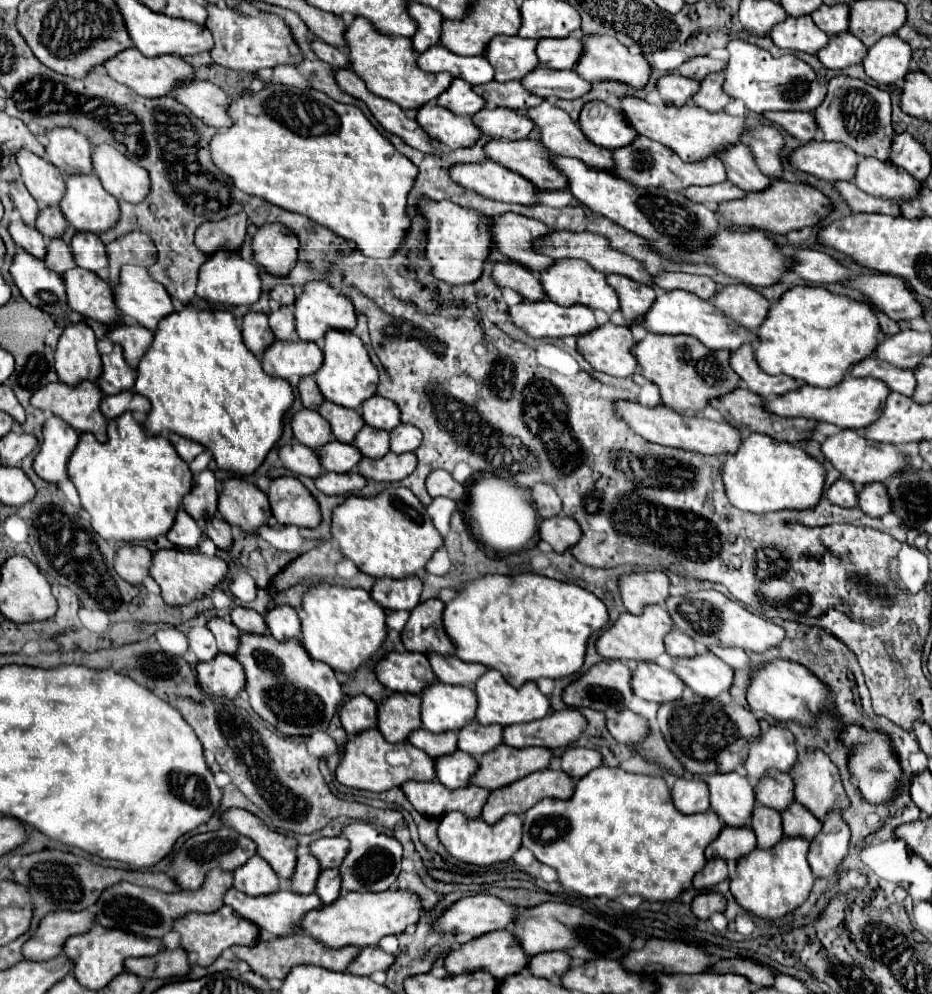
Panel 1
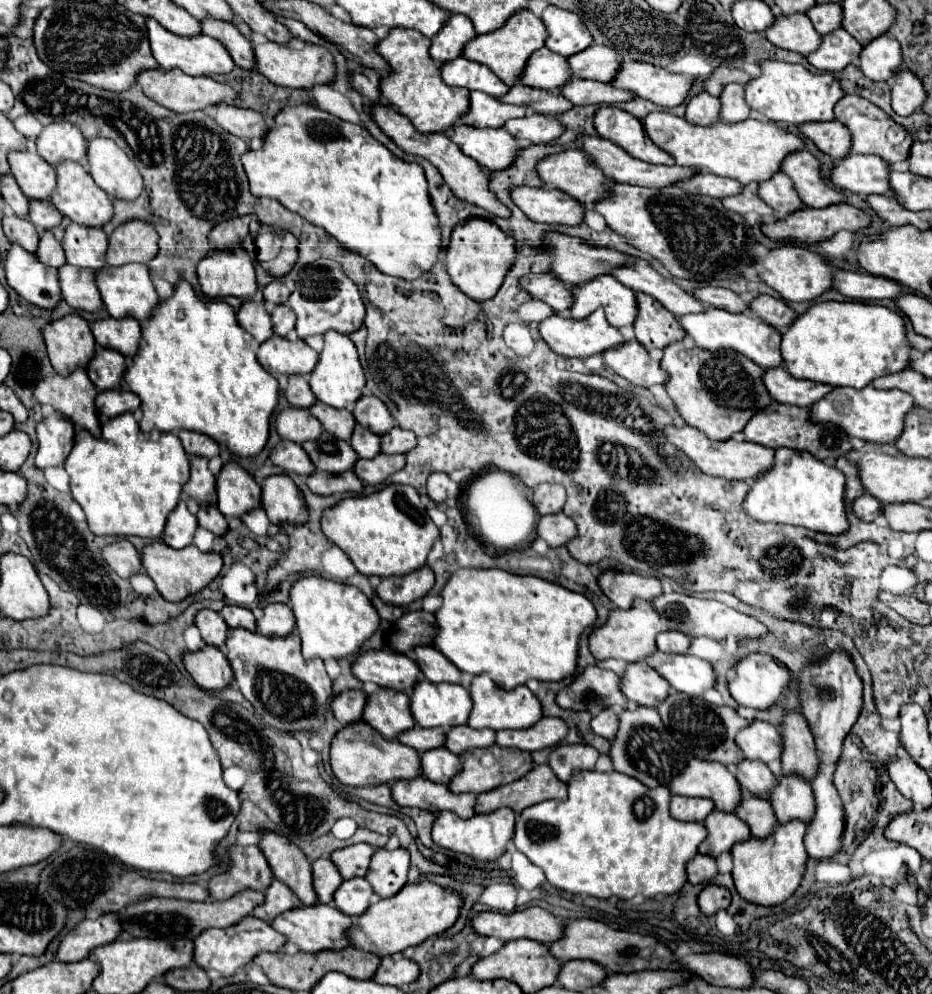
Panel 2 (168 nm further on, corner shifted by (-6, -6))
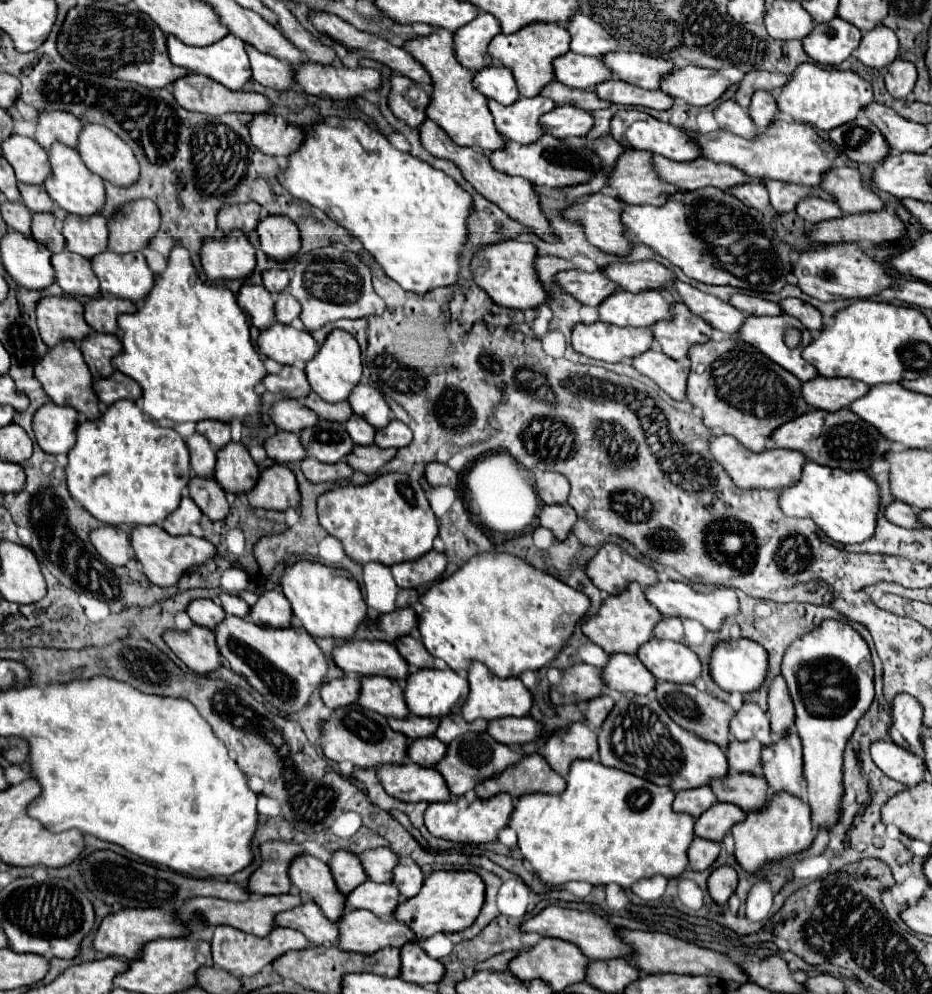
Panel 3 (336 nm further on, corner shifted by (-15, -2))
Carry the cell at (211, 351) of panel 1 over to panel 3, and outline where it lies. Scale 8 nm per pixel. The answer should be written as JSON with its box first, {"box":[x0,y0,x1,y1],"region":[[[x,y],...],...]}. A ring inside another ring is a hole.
{"box":[115,244,265,426],"region":[[[175,244],[167,258],[167,268],[157,274],[145,304],[133,314],[121,314],[117,320],[117,336],[123,344],[115,356],[115,368],[141,384],[143,412],[151,420],[169,418],[173,422],[201,422],[241,418],[249,426],[259,424],[259,394],[255,386],[263,380],[265,366],[251,344],[247,316],[237,304],[235,294],[217,284],[205,284],[189,258],[187,248]]]}

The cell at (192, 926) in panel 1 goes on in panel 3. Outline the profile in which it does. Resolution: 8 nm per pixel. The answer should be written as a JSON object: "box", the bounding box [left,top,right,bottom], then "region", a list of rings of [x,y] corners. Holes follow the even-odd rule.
{"box":[211,926,309,978],"region":[[[217,926],[211,940],[211,948],[213,948],[213,960],[217,966],[221,966],[223,970],[231,972],[237,978],[245,978],[245,976],[259,974],[267,964],[273,964],[273,960],[277,960],[285,952],[309,948],[309,940],[297,930],[279,928],[279,926],[267,938],[259,938],[259,936],[235,930],[231,926]]]}

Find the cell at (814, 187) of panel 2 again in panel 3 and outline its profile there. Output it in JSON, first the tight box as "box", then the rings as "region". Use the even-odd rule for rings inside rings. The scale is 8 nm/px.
{"box":[821,166,885,214],"region":[[[837,166],[823,176],[821,188],[831,192],[837,198],[837,206],[843,214],[861,214],[861,212],[879,212],[885,202],[867,186],[857,168]]]}

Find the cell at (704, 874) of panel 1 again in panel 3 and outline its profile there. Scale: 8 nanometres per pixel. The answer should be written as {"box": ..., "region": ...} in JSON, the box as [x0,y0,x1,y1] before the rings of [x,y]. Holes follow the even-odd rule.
{"box":[687,836,719,872],"region":[[[695,836],[695,840],[687,850],[687,856],[689,856],[689,868],[693,868],[695,872],[701,872],[709,868],[719,856],[719,842],[711,842]]]}

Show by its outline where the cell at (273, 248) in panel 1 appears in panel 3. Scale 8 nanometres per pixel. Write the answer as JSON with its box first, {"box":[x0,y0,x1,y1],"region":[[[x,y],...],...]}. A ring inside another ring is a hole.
{"box":[257,216,301,262],"region":[[[267,216],[259,222],[257,234],[261,240],[261,250],[277,262],[289,260],[301,248],[299,228],[287,216]]]}

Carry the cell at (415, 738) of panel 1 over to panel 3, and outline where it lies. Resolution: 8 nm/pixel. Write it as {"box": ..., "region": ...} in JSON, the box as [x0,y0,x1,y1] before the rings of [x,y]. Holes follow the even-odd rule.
{"box":[387,714,439,740],"region":[[[411,714],[401,720],[387,718],[387,722],[391,724],[391,728],[395,728],[397,732],[403,732],[411,740],[421,738],[421,736],[433,736],[439,726],[439,720],[435,720],[435,718],[419,718],[419,716],[411,716]]]}

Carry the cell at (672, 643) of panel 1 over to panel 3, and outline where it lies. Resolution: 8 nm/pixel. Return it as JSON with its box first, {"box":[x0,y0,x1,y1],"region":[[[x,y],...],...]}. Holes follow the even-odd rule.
{"box":[653,616,683,642],"region":[[[671,616],[671,618],[663,618],[653,632],[655,638],[665,638],[665,640],[675,640],[681,642],[683,640],[683,624],[679,618]]]}

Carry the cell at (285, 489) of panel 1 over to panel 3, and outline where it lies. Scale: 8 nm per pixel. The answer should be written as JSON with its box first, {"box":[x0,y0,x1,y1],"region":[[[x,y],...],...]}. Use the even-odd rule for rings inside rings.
{"box":[247,464,299,510],"region":[[[273,464],[259,474],[255,488],[247,492],[247,500],[253,508],[265,510],[297,508],[299,506],[297,480],[287,466]]]}

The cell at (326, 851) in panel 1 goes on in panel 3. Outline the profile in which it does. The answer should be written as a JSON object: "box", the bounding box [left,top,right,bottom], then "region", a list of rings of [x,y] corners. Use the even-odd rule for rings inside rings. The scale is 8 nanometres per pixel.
{"box":[361,848,399,882],"region":[[[391,848],[367,850],[361,856],[361,864],[373,882],[391,882],[393,868],[399,864],[399,856]]]}

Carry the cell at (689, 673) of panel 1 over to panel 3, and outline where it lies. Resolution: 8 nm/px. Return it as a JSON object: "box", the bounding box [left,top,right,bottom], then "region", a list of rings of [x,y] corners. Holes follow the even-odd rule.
{"box":[637,638,701,684],"region":[[[651,638],[639,648],[637,656],[659,682],[691,684],[701,672],[699,658],[681,642]]]}

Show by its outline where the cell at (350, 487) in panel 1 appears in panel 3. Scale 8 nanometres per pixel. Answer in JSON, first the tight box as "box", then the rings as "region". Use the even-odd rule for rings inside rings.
{"box":[301,456,353,482],"region":[[[307,456],[301,460],[301,472],[311,482],[335,482],[335,480],[349,478],[353,474],[353,468],[347,462],[323,464],[323,462]]]}

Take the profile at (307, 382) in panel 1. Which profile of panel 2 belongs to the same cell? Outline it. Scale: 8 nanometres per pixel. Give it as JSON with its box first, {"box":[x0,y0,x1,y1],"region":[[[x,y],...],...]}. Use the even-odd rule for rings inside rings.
{"box":[282,376,318,410],"region":[[[290,376],[288,378],[288,388],[282,390],[284,396],[288,398],[288,402],[296,408],[304,408],[304,410],[310,410],[310,404],[316,404],[318,398],[314,396],[308,380],[304,376]]]}

